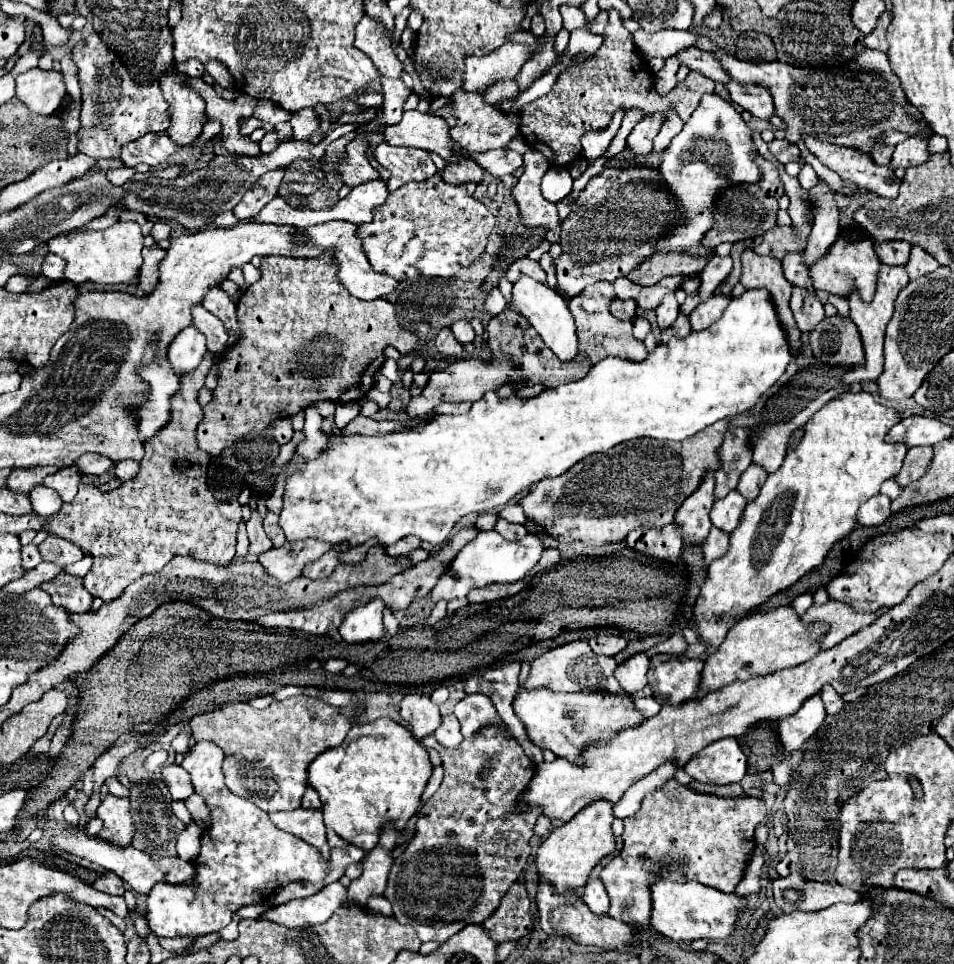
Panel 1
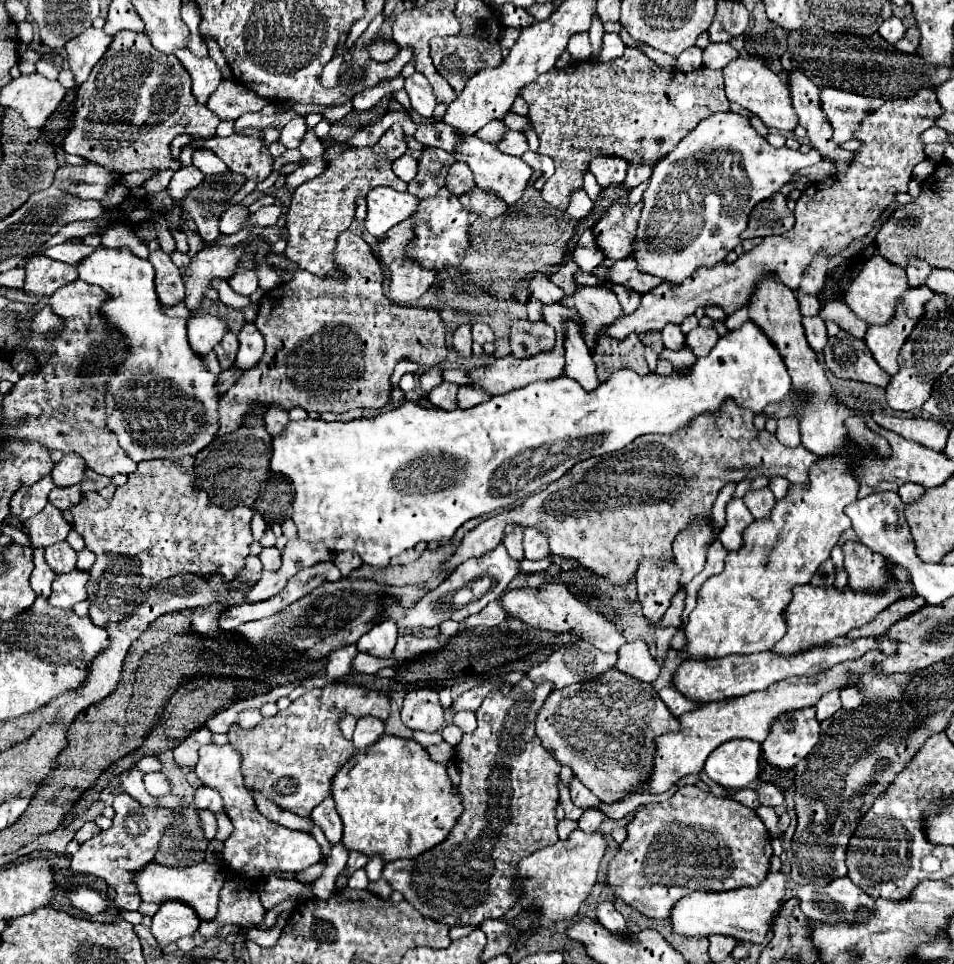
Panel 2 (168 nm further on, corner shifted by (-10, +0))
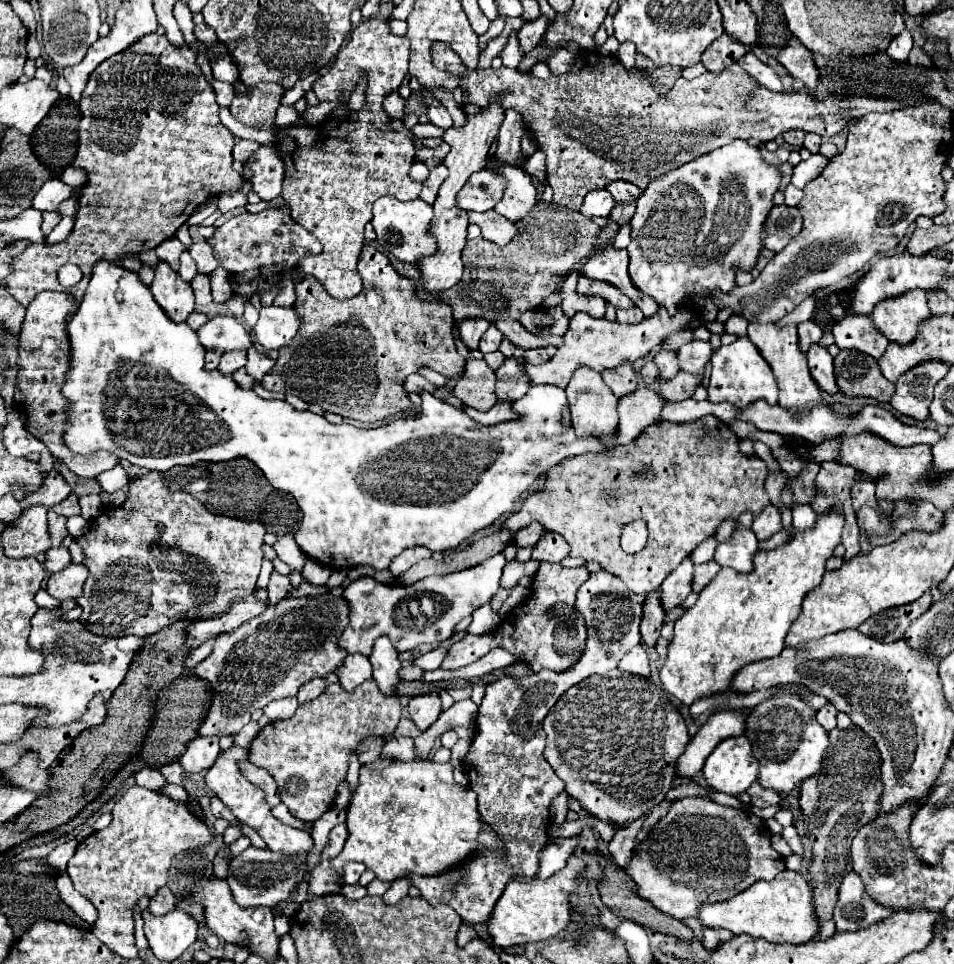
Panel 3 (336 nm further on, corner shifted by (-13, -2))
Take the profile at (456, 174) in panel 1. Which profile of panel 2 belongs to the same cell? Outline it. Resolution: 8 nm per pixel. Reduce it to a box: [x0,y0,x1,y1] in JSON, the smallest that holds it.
[459,187,507,219]

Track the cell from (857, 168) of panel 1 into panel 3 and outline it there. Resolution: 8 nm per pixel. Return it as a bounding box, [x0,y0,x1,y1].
[780,39,818,95]

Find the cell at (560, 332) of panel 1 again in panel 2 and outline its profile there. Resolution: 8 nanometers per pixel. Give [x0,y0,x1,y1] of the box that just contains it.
[565,323,599,391]

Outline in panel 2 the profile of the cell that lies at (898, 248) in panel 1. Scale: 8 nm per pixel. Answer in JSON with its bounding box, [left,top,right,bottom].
[905,261,931,287]

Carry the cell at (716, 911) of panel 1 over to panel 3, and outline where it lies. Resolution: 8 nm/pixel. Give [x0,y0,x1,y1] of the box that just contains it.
[698,869,818,943]

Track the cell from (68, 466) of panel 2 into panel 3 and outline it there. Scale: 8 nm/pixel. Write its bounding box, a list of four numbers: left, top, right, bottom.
[20,467,70,509]

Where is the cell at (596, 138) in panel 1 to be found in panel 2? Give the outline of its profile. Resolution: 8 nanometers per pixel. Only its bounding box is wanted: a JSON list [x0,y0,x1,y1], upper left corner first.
[589,157,627,187]

